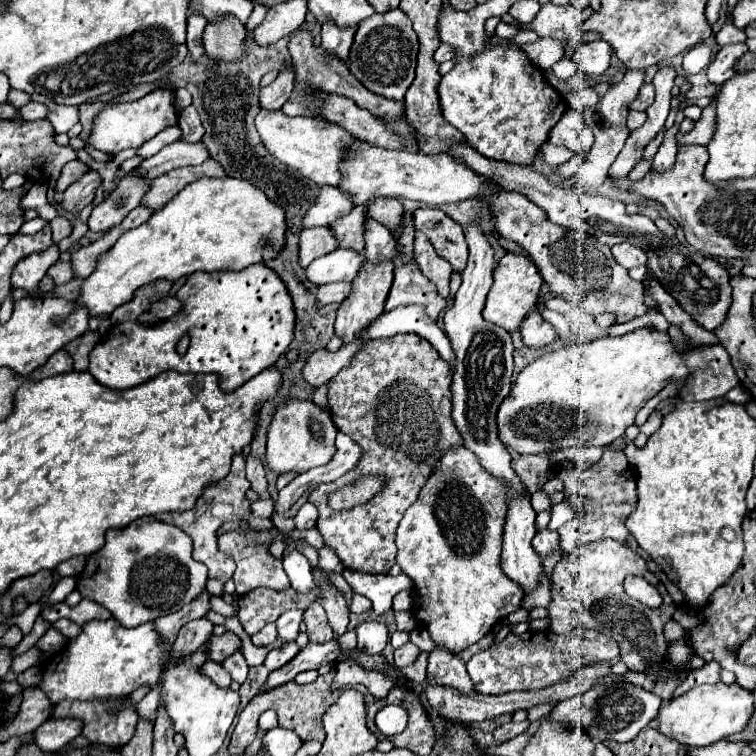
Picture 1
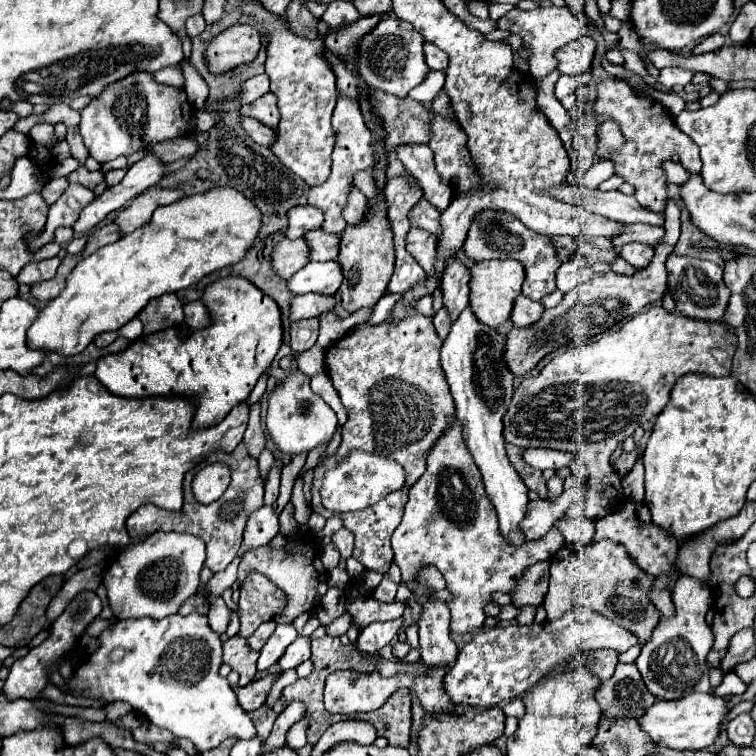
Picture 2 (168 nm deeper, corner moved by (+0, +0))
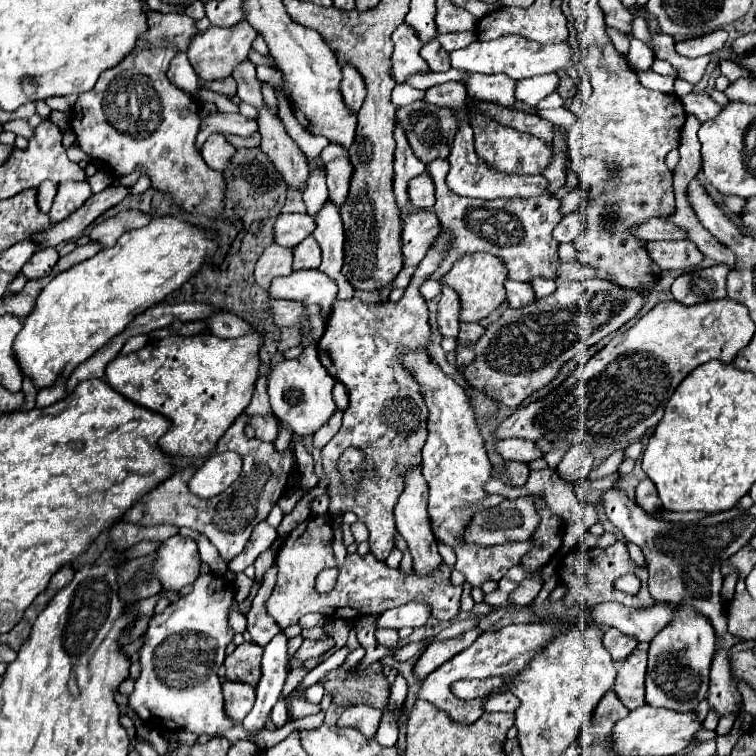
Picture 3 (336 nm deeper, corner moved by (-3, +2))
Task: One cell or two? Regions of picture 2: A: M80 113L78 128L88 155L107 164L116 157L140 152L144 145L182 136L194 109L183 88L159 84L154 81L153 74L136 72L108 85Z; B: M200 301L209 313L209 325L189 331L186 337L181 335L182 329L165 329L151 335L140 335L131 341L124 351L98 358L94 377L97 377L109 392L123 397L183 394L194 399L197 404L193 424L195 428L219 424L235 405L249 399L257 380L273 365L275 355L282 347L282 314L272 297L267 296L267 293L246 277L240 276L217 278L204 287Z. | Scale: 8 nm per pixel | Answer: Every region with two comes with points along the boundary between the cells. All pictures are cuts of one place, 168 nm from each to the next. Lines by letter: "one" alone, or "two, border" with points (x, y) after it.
A: one
B: one

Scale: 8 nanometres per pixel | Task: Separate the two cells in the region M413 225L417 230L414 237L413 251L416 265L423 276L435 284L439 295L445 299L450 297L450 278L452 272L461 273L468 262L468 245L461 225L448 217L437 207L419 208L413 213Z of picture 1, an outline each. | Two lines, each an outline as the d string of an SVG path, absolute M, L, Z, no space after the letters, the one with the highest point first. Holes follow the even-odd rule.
M437 207L417 209L413 213L413 225L429 238L437 255L451 264L452 272L462 274L468 262L468 245L462 226Z
M416 231L413 251L416 265L421 269L423 276L435 284L439 295L445 299L450 297L451 264L437 255L433 244L423 233Z

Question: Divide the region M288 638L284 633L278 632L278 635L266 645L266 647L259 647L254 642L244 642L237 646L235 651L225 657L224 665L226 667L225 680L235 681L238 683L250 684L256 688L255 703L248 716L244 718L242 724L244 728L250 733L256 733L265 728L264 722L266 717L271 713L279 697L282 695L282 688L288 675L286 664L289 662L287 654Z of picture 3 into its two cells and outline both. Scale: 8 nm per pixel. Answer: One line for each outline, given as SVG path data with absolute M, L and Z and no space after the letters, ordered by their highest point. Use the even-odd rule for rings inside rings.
M284 633L278 635L263 647L261 661L261 679L255 691L255 703L242 724L250 733L256 733L265 728L266 717L271 713L279 697L288 675L286 664L288 638Z
M244 642L235 651L225 657L225 680L250 684L257 687L261 679L261 661L263 648L254 642Z

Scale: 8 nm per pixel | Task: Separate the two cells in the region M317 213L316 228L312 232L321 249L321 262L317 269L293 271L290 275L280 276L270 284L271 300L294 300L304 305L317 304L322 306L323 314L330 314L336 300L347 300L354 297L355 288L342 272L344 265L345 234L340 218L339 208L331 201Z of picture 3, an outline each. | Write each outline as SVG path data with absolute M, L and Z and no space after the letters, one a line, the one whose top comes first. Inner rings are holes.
M331 201L323 205L317 213L316 228L312 232L321 249L321 262L317 270L336 282L338 286L336 300L347 300L354 297L355 288L342 272L345 234L340 211Z
M310 269L274 278L269 293L271 300L294 300L304 305L320 305L323 314L327 315L336 301L338 286L328 275Z

